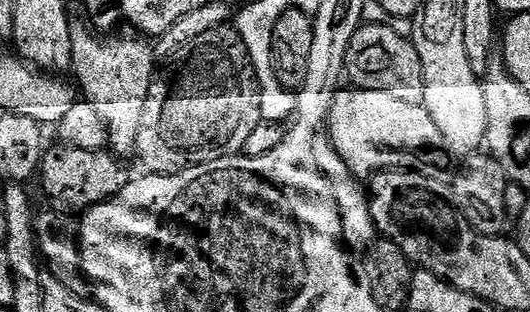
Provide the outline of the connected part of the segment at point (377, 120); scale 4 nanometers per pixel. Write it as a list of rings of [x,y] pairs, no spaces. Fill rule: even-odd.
[[[339,88],[334,97],[328,118],[328,136],[340,159],[357,178],[370,179],[383,171],[409,171],[422,173],[439,183],[451,180],[452,154],[425,105],[404,103],[404,99],[396,99],[396,95],[388,91],[346,88]]]

